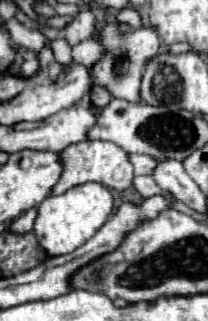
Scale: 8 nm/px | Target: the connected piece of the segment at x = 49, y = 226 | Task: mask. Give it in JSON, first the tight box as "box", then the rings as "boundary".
{"box":[33,182,113,256],"boundary":[[[87,182],[81,186],[75,186],[67,190],[61,196],[49,196],[37,206],[37,218],[33,226],[33,234],[37,236],[41,248],[49,256],[61,256],[69,254],[81,244],[85,244],[111,216],[113,212],[113,194],[109,188],[97,184],[97,182]]]}

